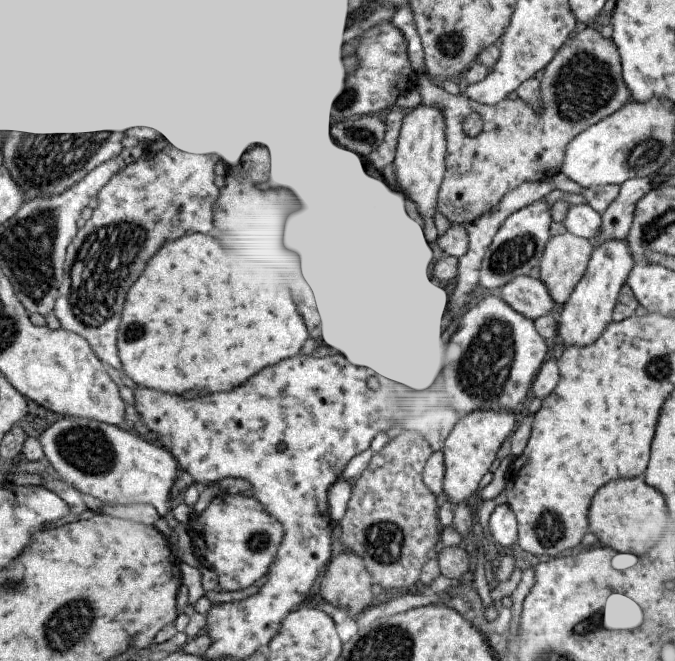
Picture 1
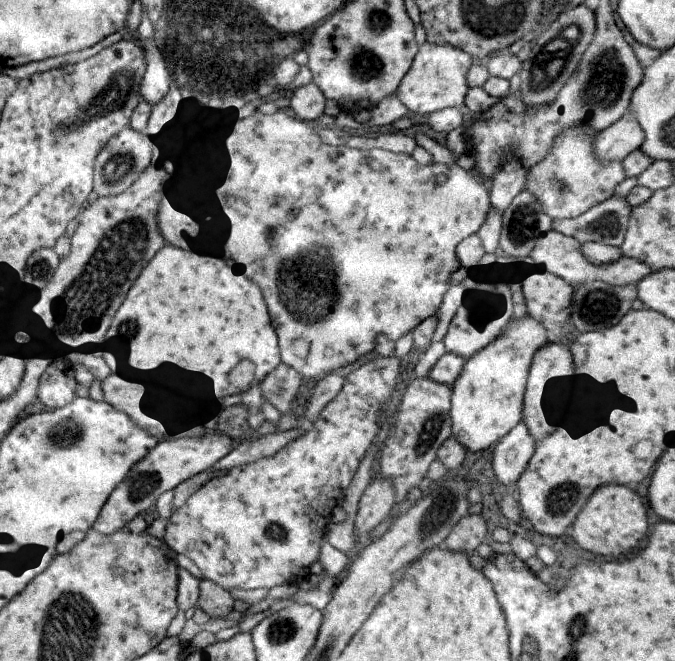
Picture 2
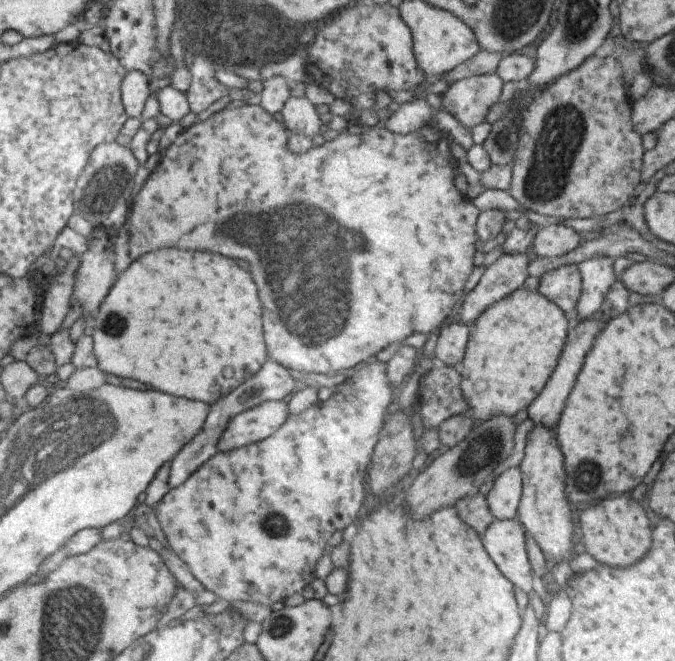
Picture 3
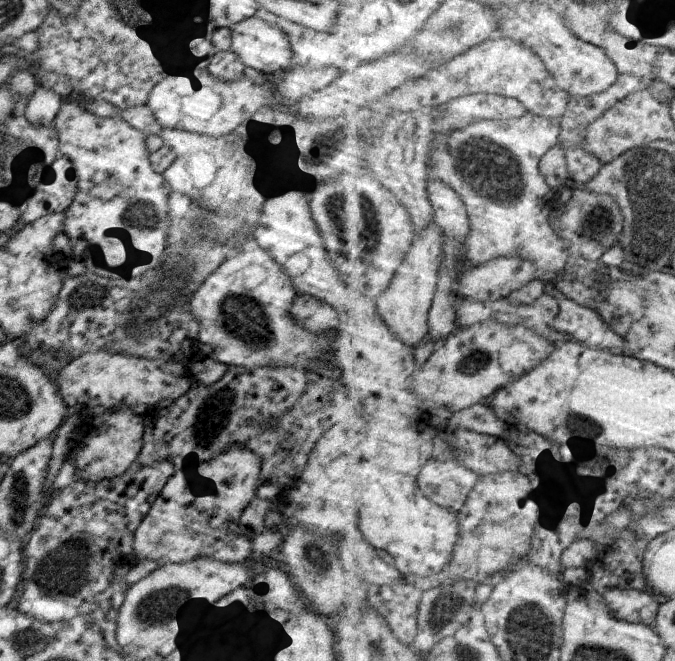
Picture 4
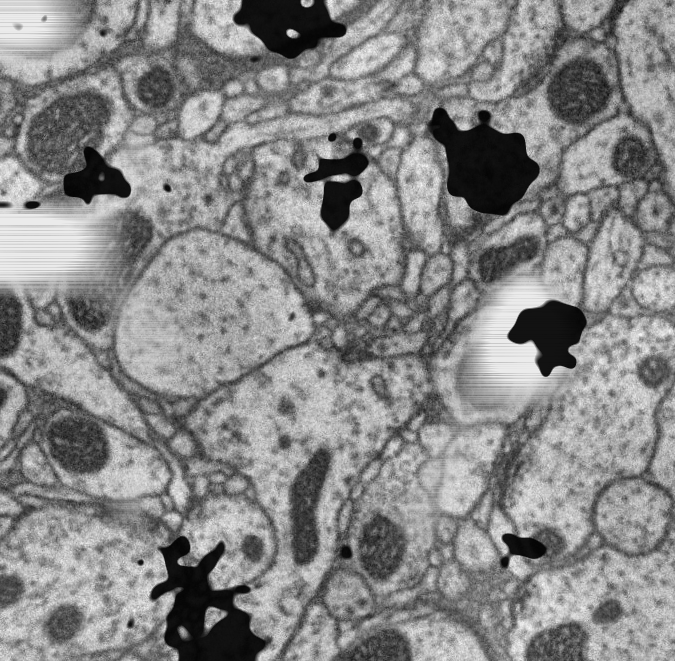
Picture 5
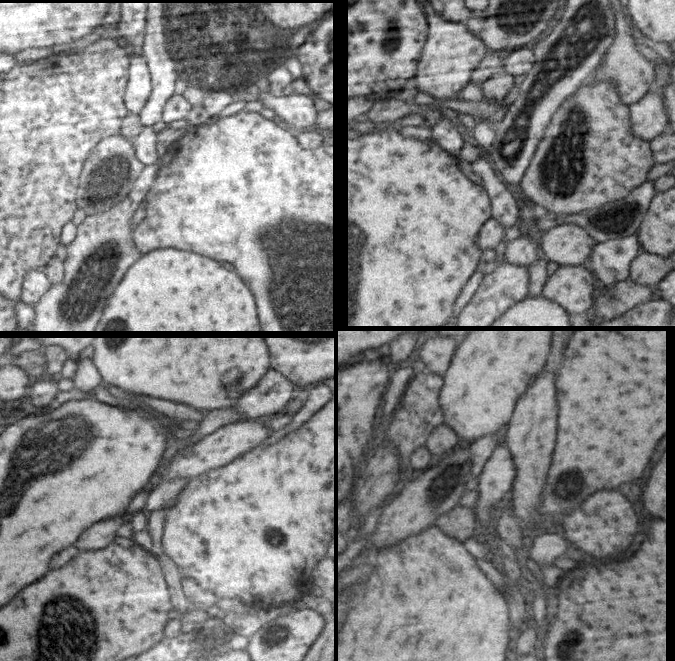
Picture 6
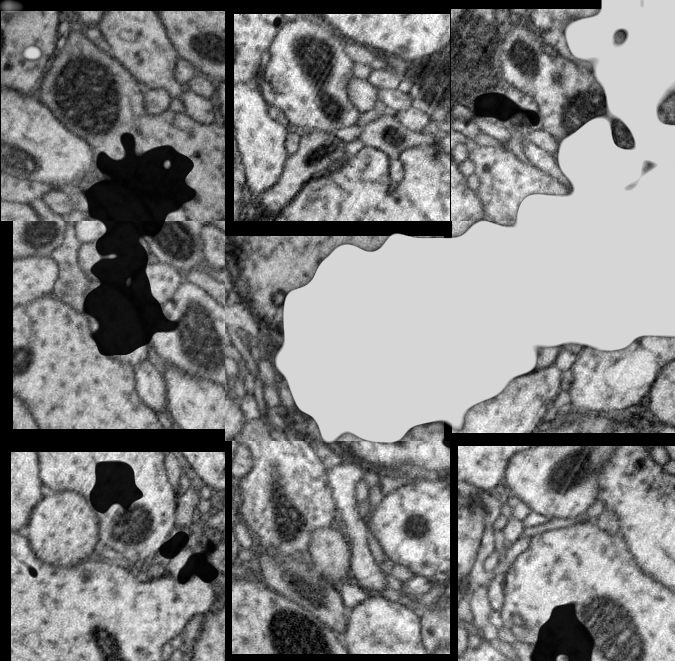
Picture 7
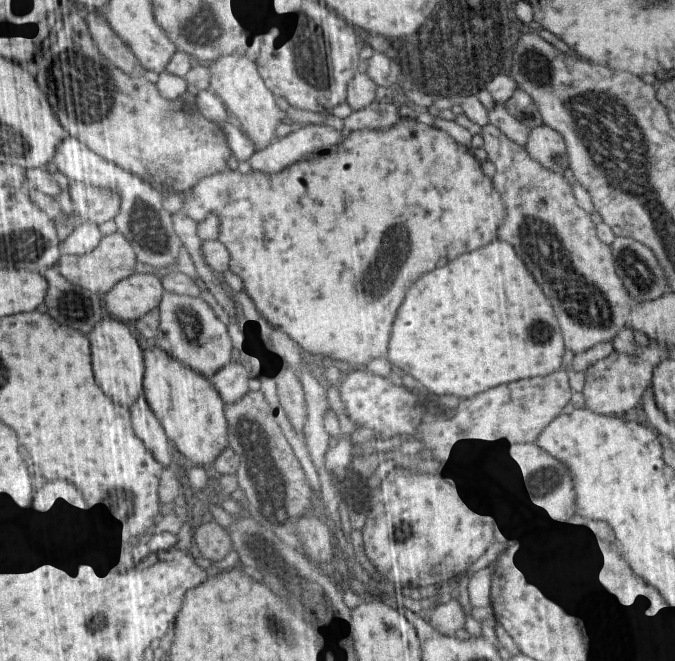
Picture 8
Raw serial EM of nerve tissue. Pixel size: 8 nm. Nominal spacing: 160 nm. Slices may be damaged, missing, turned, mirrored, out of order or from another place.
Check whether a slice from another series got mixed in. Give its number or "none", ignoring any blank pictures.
4

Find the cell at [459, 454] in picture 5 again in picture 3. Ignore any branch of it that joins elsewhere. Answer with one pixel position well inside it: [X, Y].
[512, 348]

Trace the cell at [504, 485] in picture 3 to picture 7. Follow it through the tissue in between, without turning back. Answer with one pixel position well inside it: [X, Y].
[150, 385]

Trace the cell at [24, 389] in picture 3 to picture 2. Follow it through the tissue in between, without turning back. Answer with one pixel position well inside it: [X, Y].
[8, 375]

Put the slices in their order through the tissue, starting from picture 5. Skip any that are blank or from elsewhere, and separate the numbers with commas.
5, 1, 7, 8, 2, 6, 3

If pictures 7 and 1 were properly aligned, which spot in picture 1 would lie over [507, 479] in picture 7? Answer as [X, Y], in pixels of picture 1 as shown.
[175, 474]

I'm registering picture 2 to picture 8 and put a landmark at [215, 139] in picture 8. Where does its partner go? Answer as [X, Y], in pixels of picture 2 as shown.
[459, 139]

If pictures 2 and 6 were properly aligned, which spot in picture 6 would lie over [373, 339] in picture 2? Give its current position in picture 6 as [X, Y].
[363, 339]

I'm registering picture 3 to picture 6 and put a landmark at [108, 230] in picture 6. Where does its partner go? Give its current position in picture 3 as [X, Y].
[113, 228]

